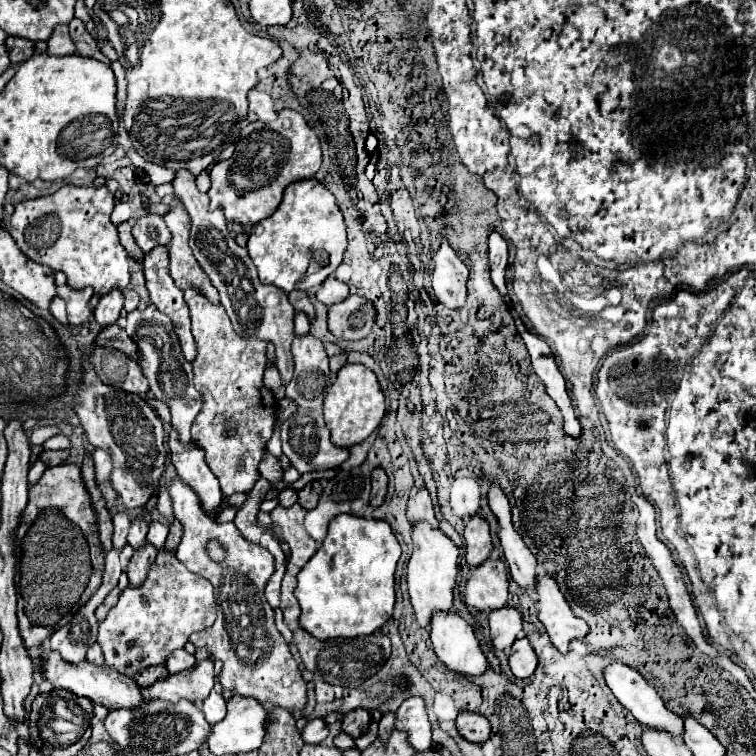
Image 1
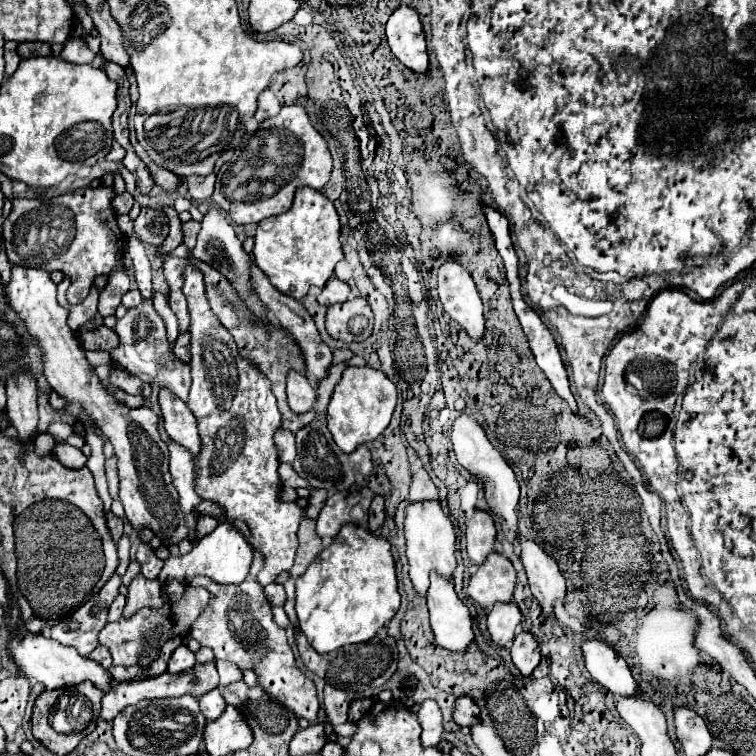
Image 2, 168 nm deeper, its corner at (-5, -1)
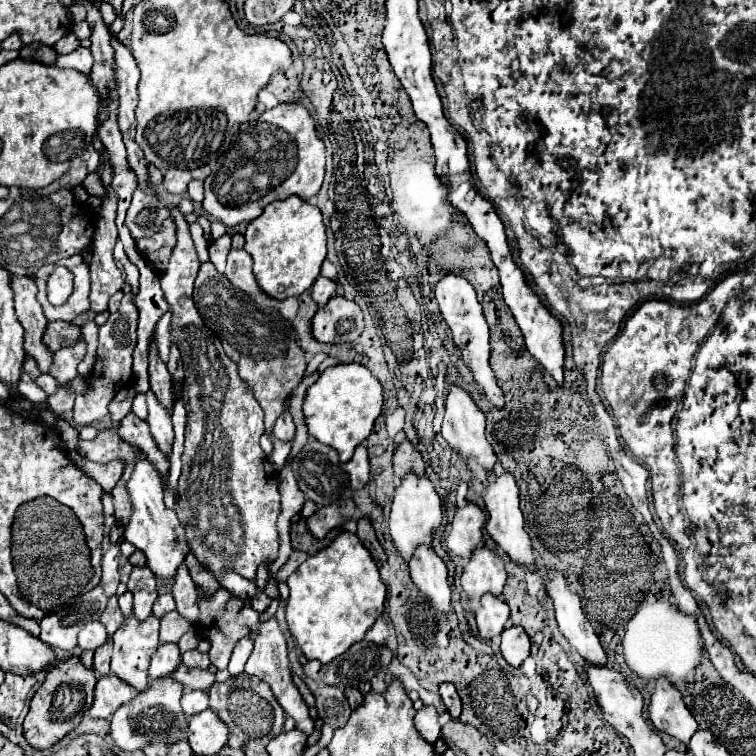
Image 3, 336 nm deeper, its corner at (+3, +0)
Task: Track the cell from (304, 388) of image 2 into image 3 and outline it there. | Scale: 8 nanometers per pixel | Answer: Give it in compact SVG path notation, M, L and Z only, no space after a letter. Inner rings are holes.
M287 397L285 407L283 407L283 413L281 413L281 417L275 421L275 427L273 427L273 435L279 437L279 439L283 439L283 441L289 441L289 439L295 437L295 423L293 423L289 405L291 405L291 397Z

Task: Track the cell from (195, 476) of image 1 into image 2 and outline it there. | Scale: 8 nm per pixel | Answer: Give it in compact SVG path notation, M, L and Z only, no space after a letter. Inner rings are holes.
M169 388L159 390L159 406L165 430L175 442L187 446L193 456L199 454L199 432L195 426L195 416L183 400L179 400Z

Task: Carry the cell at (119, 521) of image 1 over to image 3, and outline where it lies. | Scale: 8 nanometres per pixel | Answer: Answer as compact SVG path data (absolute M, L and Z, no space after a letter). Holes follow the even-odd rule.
M111 545L103 555L103 577L101 585L105 587L105 595L115 595L119 585L119 545Z

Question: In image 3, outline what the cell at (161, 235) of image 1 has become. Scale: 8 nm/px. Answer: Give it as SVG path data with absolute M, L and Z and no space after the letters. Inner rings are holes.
M137 189L133 193L131 207L127 209L125 225L129 227L133 239L153 237L153 233L161 229L167 217L169 217L169 209L161 205L161 201L155 195Z

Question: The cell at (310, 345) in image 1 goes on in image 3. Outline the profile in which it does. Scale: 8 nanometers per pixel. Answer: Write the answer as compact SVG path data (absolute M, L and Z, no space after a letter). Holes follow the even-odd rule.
M245 249L229 251L225 277L231 281L231 285L235 285L237 289L249 295L265 295L263 291L259 291L259 283L255 281L253 269L251 269L251 255Z

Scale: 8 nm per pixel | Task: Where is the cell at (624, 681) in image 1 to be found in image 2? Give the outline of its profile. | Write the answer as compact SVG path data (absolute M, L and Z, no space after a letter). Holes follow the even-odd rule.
M583 640L581 644L589 674L613 694L639 694L627 662L603 640Z

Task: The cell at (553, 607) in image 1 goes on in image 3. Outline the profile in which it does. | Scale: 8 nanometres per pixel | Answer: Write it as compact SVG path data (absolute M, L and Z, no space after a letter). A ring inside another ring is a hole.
M499 471L487 475L487 479L489 479L489 485L487 485L487 493L483 497L485 507L489 511L489 521L485 527L487 533L517 565L529 569L531 573L537 573L539 565L537 565L537 557L531 547L531 539L523 529L523 515L519 509L519 489L517 489L515 479L509 473L499 473Z

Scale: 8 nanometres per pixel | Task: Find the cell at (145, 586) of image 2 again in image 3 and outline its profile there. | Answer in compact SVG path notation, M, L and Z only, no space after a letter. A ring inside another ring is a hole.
M133 613L125 617L123 625L111 635L113 641L113 657L111 657L111 673L123 679L125 683L133 685L135 689L145 689L149 683L149 661L155 649L159 647L159 619L155 615L147 617L145 621L139 621Z

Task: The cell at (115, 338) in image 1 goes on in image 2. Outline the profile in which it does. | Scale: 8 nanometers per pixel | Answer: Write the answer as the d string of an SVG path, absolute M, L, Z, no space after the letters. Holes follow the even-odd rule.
M99 326L95 330L77 330L75 336L83 350L113 350L117 346L115 332L105 326Z

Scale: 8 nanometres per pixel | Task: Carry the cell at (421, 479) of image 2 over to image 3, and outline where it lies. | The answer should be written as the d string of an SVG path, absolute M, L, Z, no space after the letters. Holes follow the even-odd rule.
M407 439L395 449L393 469L395 469L395 477L397 479L403 479L407 473L415 473L417 477L425 475L423 457L419 455L419 451Z

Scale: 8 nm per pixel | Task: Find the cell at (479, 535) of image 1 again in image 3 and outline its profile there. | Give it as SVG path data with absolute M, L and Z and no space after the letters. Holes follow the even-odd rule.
M467 503L465 507L457 509L455 519L451 523L451 531L445 539L447 549L453 551L457 557L469 559L475 547L483 541L483 525L485 513L477 505Z

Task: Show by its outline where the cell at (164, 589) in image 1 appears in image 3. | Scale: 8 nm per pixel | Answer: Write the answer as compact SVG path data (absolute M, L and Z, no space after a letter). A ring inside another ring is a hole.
M99 621L85 625L79 633L79 649L97 649L107 643L107 631Z

